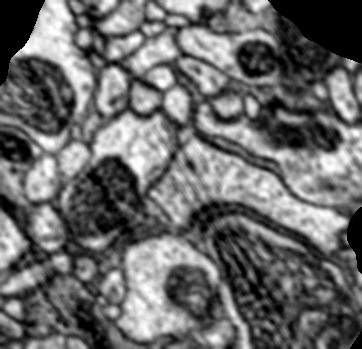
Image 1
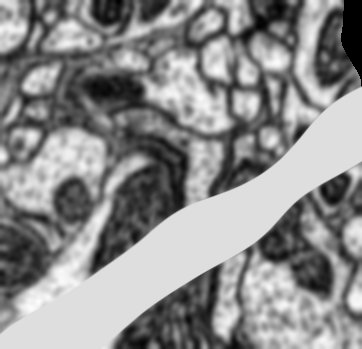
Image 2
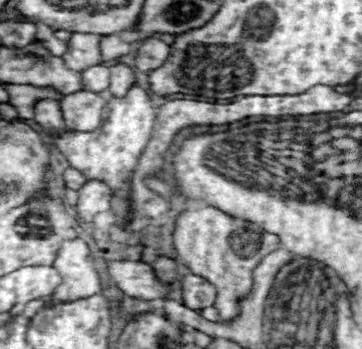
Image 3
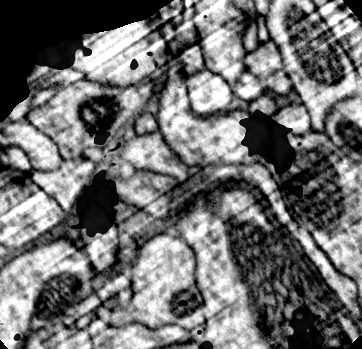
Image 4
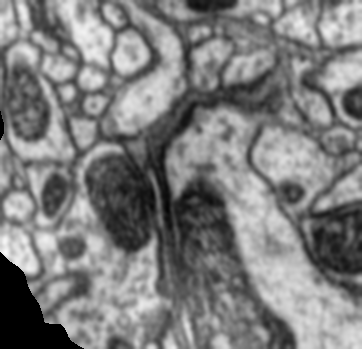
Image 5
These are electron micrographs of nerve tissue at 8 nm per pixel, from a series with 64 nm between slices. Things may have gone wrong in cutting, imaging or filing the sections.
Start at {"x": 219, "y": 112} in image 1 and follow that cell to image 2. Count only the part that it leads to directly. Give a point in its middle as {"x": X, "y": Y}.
{"x": 269, "y": 139}

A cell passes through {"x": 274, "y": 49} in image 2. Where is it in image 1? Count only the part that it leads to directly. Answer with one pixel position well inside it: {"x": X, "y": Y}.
{"x": 156, "y": 50}

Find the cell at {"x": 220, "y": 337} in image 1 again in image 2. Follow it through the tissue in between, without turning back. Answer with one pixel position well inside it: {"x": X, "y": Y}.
{"x": 55, "y": 243}

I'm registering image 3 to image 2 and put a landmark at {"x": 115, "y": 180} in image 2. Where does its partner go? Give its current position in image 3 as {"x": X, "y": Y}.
{"x": 228, "y": 194}

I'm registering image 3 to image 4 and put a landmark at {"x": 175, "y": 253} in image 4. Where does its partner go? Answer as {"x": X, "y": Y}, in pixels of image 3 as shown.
{"x": 196, "y": 223}

